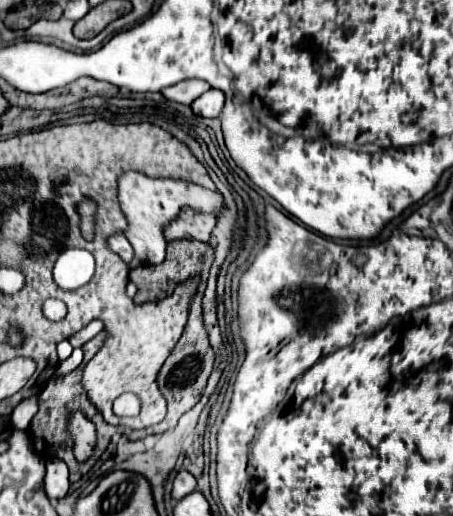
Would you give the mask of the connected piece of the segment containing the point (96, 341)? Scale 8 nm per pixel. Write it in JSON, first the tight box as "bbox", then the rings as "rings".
{"bbox":[83,332,107,362],"rings":[[[101,332],[101,334],[97,334],[93,340],[89,340],[89,342],[83,344],[83,350],[85,350],[85,362],[87,362],[91,356],[95,356],[95,352],[105,344],[105,340],[107,340],[107,332]]]}

